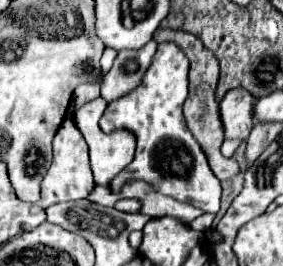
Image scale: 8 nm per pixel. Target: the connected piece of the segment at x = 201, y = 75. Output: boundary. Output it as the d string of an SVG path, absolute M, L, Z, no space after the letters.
M157 29L157 33L153 35L153 39L161 45L165 41L173 41L189 59L189 97L185 101L183 113L185 113L185 121L189 131L193 133L193 137L199 141L201 149L205 151L207 159L209 159L209 167L211 171L221 179L231 179L233 175L237 175L239 165L233 159L225 159L219 151L221 143L223 143L223 127L221 127L221 119L219 119L219 103L215 101L215 87L217 87L217 79L219 79L219 63L213 57L213 53L209 53L203 43L191 35L191 33L183 33L183 31L173 31L173 29Z

